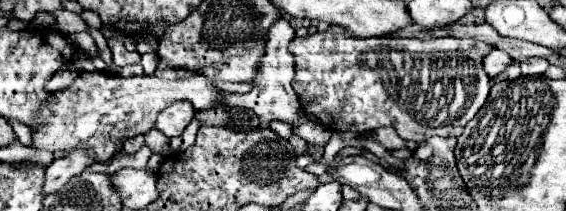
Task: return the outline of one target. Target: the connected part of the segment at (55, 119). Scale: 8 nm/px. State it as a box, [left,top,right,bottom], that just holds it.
[32,72,226,162]

